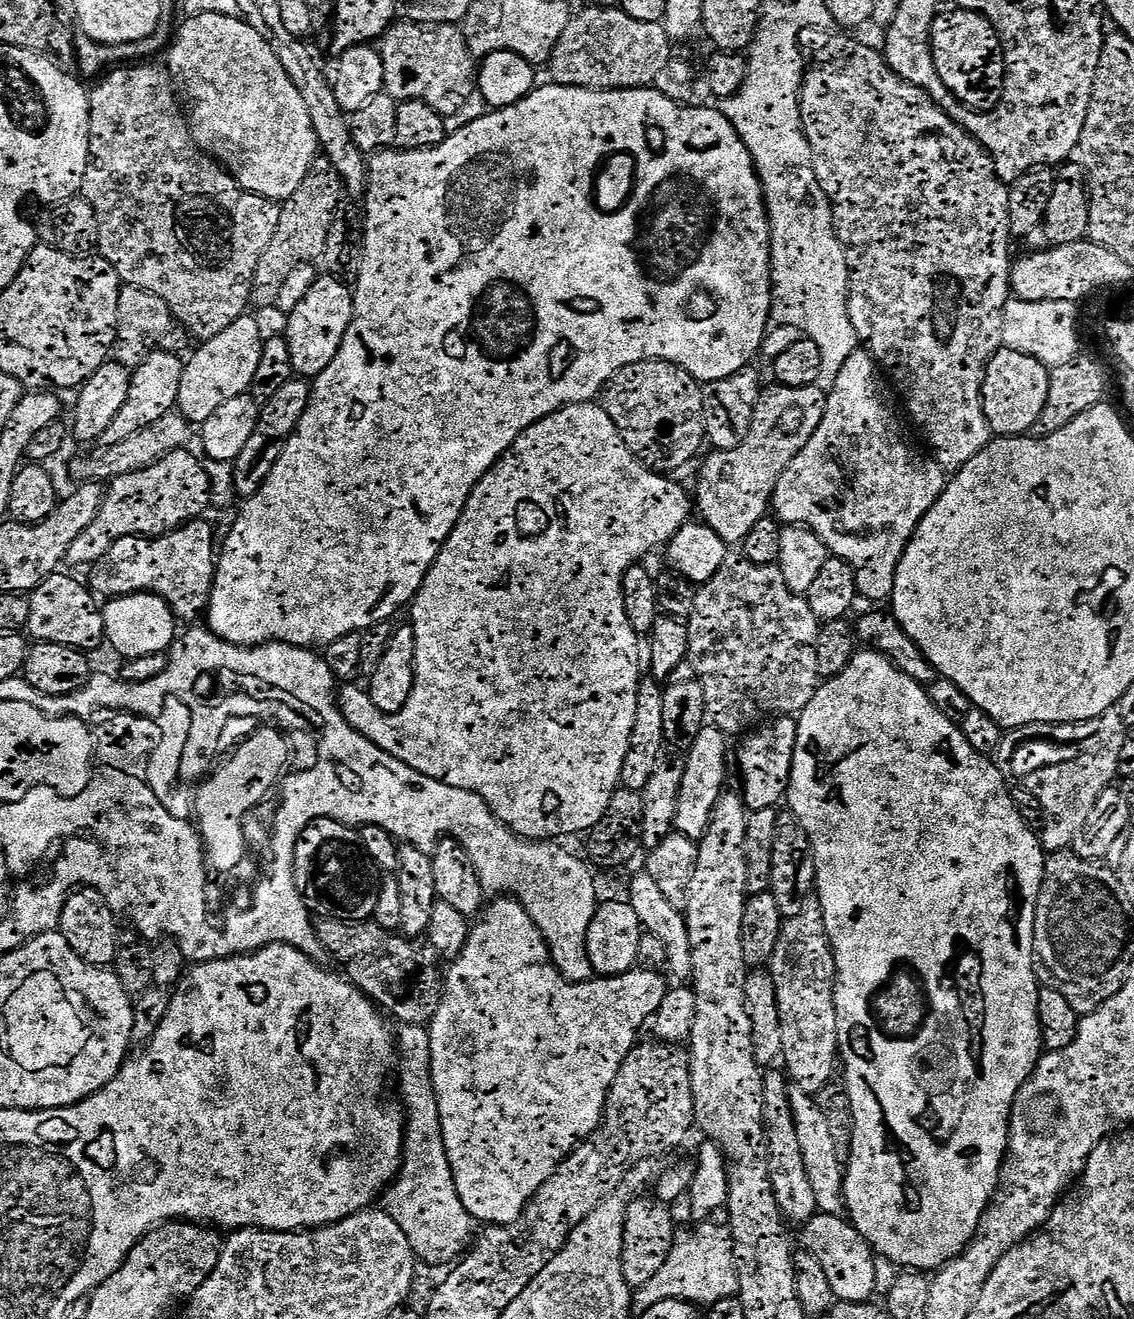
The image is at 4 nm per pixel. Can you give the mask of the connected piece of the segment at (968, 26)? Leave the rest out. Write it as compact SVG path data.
M952 8L935 15L932 22L931 67L940 79L941 85L965 108L975 109L984 114L995 109L1002 102L1003 78L1006 77L1006 50L1002 46L1002 34L995 29L994 22L980 12L971 12L965 8Z

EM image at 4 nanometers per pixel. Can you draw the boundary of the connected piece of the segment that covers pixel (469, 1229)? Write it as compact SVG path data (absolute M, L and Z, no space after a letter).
M402 1156L396 1168L393 1168L393 1176L389 1176L384 1184L377 1188L374 1201L381 1204L383 1211L402 1226L402 1234L410 1242L412 1252L417 1261L428 1263L428 1266L451 1265L459 1261L472 1248L474 1237L478 1232L478 1221L462 1206L462 1198L458 1198L458 1190L454 1186L454 1174L450 1170L450 1162L446 1156Z

